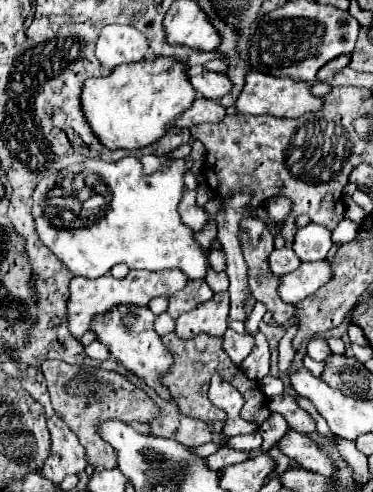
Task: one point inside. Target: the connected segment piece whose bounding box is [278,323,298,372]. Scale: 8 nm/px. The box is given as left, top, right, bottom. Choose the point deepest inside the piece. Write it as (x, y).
(286, 353)

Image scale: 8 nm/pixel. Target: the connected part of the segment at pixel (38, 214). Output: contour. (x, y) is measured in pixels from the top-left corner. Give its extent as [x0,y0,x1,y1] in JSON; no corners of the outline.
[32,155,208,279]

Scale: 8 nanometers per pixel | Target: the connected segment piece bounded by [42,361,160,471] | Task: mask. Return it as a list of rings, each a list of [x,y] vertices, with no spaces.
[[[44,361],[42,373],[48,383],[48,391],[52,397],[52,407],[58,417],[62,417],[68,427],[78,435],[82,447],[86,449],[86,461],[94,465],[96,471],[114,469],[116,465],[116,449],[112,449],[98,433],[96,425],[100,421],[118,419],[124,423],[148,423],[152,417],[158,417],[158,405],[146,395],[144,389],[136,387],[128,377],[106,371],[100,367],[82,367],[68,365],[66,361]]]

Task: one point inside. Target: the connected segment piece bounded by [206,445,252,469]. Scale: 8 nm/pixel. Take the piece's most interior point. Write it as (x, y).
(225, 456)

